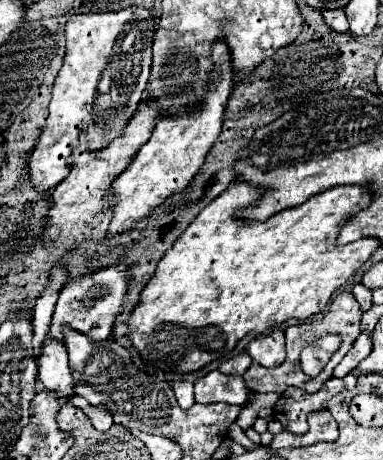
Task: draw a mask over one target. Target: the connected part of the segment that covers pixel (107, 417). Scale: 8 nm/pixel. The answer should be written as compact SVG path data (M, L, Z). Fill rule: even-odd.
M73 396L73 398L69 398L71 400L71 404L77 404L77 408L81 408L85 414L87 414L87 418L91 420L91 424L97 428L97 430L101 430L101 432L107 432L111 426L113 426L113 416L105 410L105 408L97 408L97 406L91 406L85 398L81 398L81 396Z

